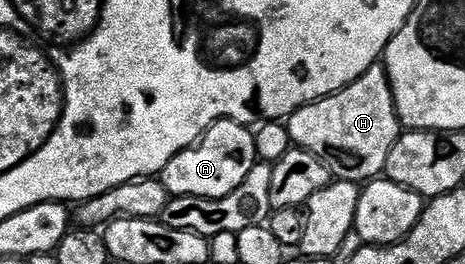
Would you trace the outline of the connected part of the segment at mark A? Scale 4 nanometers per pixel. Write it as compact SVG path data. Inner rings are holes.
M218 120L196 144L175 154L175 158L171 158L159 174L159 179L170 196L223 198L223 194L231 194L231 190L235 190L239 182L251 174L256 163L258 158L253 132L234 120Z

